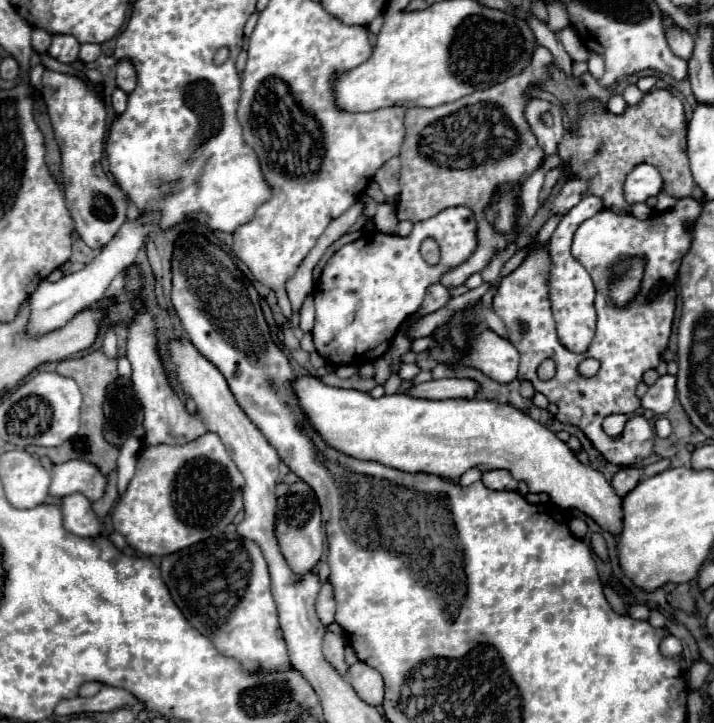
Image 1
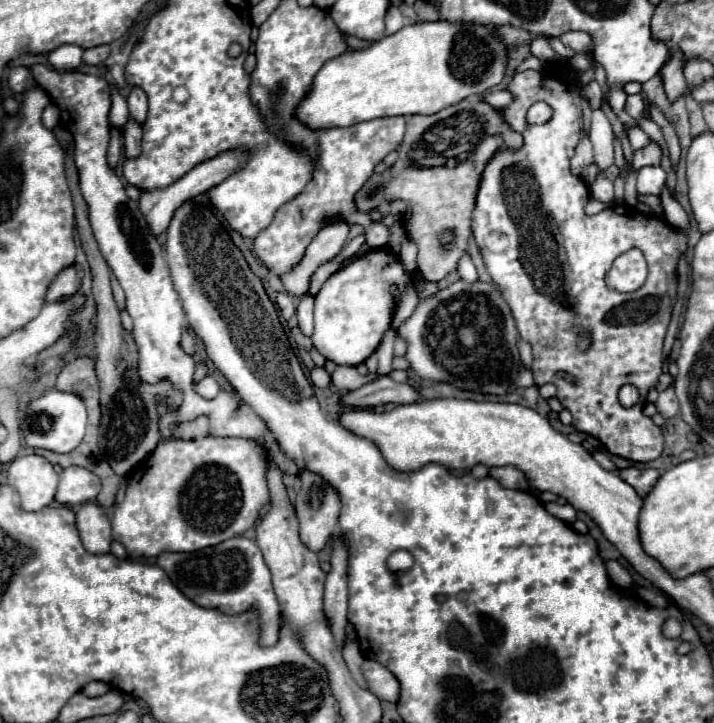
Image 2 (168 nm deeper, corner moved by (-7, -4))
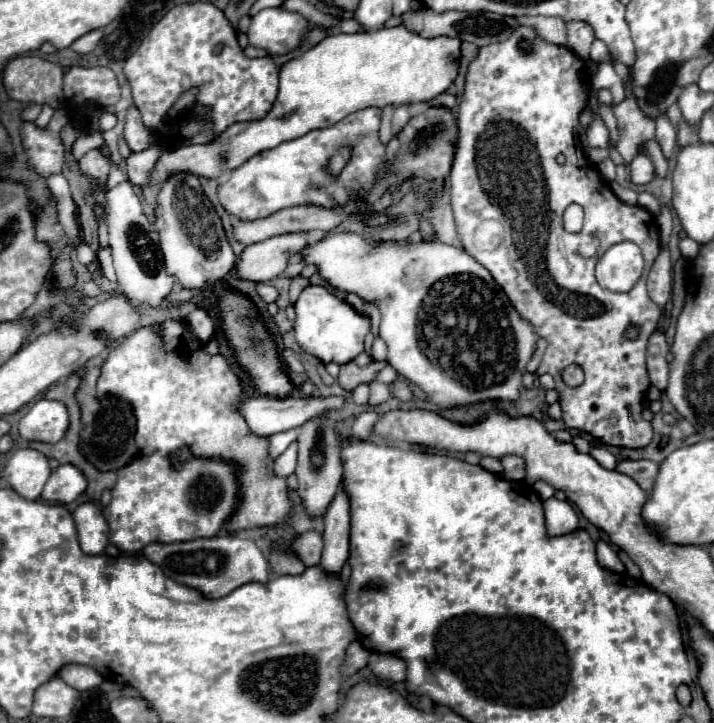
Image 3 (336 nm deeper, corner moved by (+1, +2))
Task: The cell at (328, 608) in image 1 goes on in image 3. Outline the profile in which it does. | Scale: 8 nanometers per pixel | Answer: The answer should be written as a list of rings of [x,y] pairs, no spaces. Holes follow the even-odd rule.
[[[338,488],[338,494],[334,502],[330,504],[326,516],[324,516],[324,550],[320,560],[320,570],[324,570],[330,576],[338,576],[342,572],[342,566],[348,558],[348,534],[350,534],[350,510],[348,510],[348,498],[342,488]]]

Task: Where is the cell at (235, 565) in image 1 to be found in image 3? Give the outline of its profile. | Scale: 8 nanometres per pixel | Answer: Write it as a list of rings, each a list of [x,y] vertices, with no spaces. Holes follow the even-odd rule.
[[[220,534],[214,538],[172,544],[154,542],[148,544],[142,552],[150,562],[158,564],[168,578],[200,590],[208,598],[222,598],[248,582],[266,584],[270,578],[270,564],[262,550],[256,546],[254,540],[240,538],[238,534]]]

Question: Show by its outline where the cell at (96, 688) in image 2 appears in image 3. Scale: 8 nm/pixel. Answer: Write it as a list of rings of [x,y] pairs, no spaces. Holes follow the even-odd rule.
[[[70,664],[66,668],[62,668],[62,672],[58,672],[58,676],[72,688],[80,690],[80,692],[86,692],[86,690],[92,690],[96,686],[102,684],[102,676],[94,670],[94,668],[86,668],[86,666],[80,666],[80,664]]]

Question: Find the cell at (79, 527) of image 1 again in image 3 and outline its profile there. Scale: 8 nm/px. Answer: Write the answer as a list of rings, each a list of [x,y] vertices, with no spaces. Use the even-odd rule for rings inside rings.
[[[84,502],[74,510],[72,516],[76,522],[80,548],[86,554],[102,554],[108,544],[108,528],[102,510],[92,502]]]

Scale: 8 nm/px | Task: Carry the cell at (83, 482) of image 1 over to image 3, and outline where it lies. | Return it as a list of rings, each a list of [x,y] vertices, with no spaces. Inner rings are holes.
[[[60,464],[48,478],[42,498],[48,502],[68,504],[74,502],[88,486],[86,476],[74,464]]]

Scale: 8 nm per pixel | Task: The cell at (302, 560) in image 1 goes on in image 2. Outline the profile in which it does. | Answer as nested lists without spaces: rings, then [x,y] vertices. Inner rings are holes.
[[[302,470],[300,480],[302,488],[296,496],[300,538],[310,550],[318,552],[334,534],[342,504],[338,492],[322,476]]]

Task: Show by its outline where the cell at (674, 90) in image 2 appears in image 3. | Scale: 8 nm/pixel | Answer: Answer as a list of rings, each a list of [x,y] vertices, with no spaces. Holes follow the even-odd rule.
[[[660,114],[656,118],[656,142],[662,146],[662,152],[666,158],[670,158],[674,146],[676,146],[676,130],[670,124],[666,114]]]

